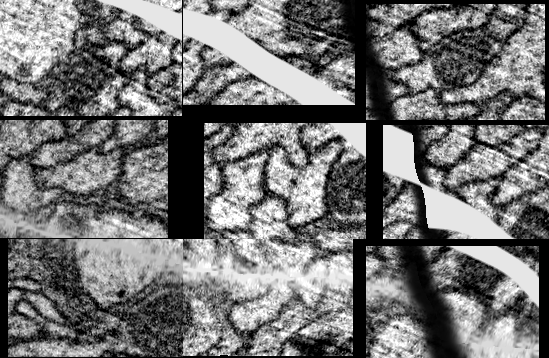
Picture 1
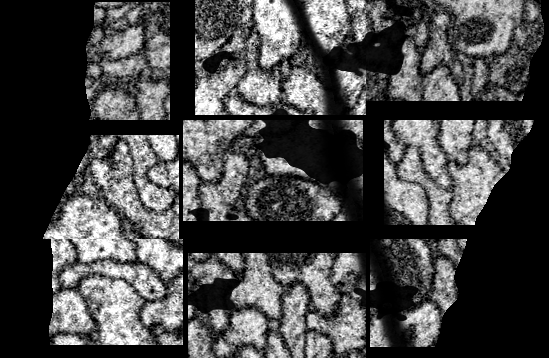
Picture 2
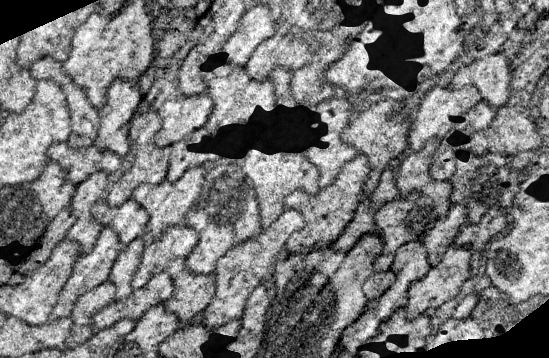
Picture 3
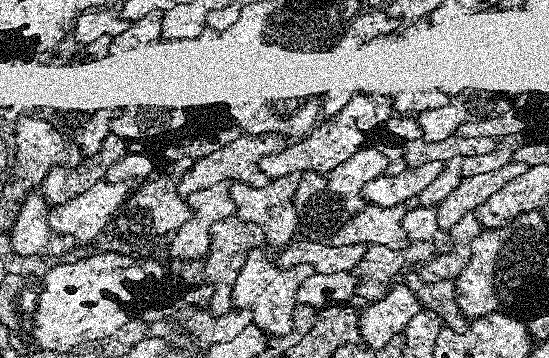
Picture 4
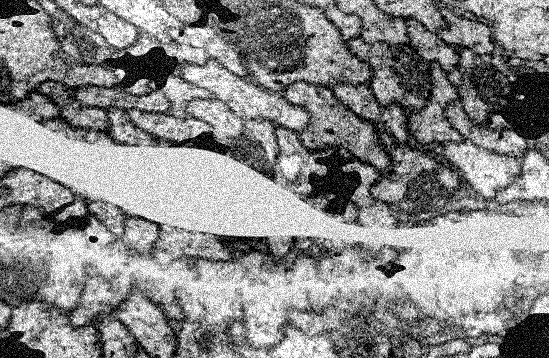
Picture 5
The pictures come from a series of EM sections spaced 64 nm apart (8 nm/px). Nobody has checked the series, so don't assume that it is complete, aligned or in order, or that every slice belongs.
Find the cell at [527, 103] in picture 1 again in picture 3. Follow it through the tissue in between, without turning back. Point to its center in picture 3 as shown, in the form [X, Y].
[15, 338]

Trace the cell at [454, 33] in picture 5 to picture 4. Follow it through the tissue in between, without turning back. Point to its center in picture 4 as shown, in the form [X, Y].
[89, 28]

